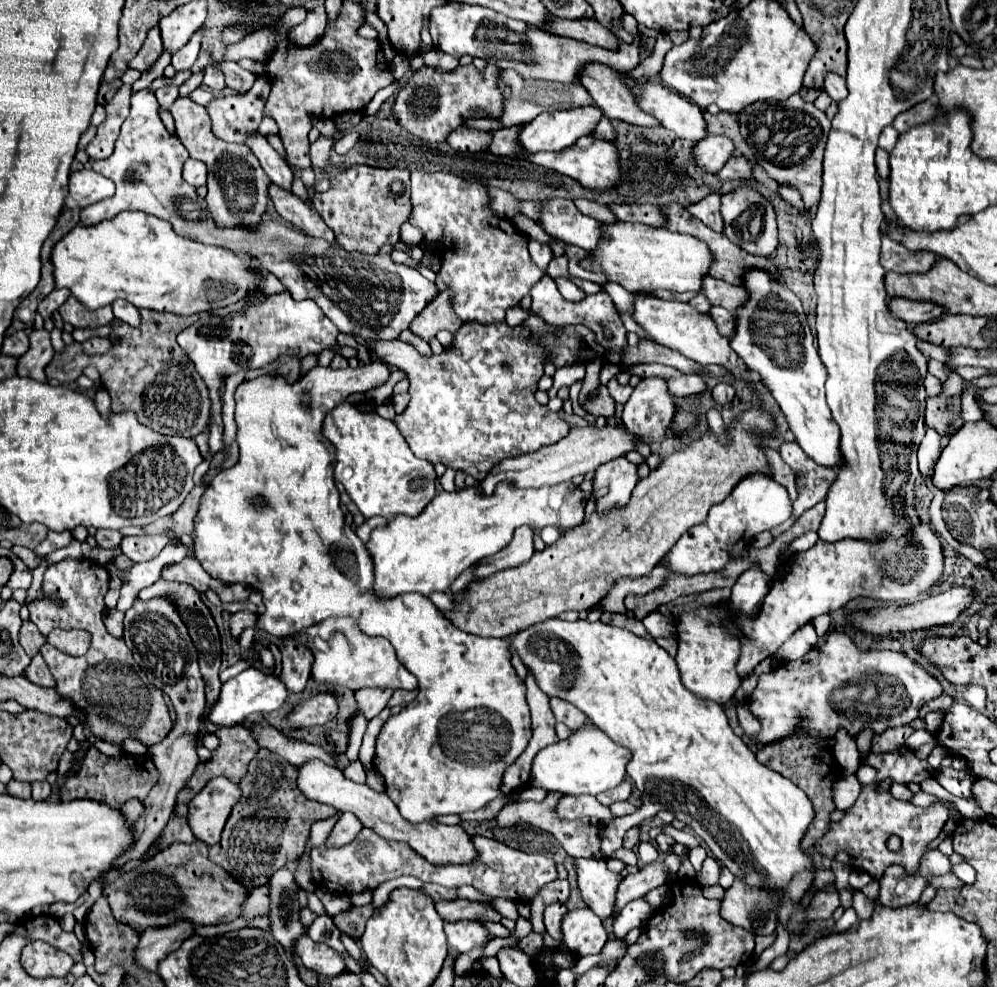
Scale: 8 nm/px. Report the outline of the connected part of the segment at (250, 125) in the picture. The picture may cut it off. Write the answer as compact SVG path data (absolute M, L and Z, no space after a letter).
M265 75L257 77L257 83L247 95L217 95L207 103L207 115L211 119L213 135L230 143L244 143L247 135L253 135L263 119L263 107L269 97L271 83Z

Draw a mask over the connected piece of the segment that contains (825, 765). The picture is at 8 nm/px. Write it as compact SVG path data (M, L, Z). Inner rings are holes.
M783 739L783 743L769 743L765 745L763 749L757 751L757 759L759 763L763 763L765 767L773 769L773 771L779 771L783 777L787 777L789 781L793 781L799 789L805 791L805 795L811 799L813 803L813 809L815 809L815 819L813 823L809 825L807 833L803 835L801 839L801 849L803 851L809 851L811 845L821 839L827 829L831 827L831 821L829 821L829 813L835 811L835 805L833 805L833 797L831 797L831 789L833 789L833 783L839 779L841 771L831 755L831 751L827 747L819 747L815 745L819 739Z

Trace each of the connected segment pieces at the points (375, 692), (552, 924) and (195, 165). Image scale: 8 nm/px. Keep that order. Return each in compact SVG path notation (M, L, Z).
M359 689L355 691L355 701L357 701L357 711L369 721L373 719L375 715L379 715L389 697L391 697L391 689Z
M551 903L551 905L547 905L547 909L545 909L545 913L543 913L545 929L547 929L547 933L549 933L555 941L561 941L561 939L559 939L559 921L563 919L565 913L567 913L567 907L561 905L561 903Z
M187 159L185 167L183 167L183 179L193 185L193 187L201 187L207 181L207 167L203 167L203 163L199 163L197 159Z

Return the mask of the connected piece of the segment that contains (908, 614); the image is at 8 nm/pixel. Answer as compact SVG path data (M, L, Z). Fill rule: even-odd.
M953 587L947 589L939 595L931 595L915 605L889 605L885 609L873 609L869 613L853 613L851 615L851 623L861 629L861 631L869 631L869 633L879 633L879 635L895 635L899 631L913 631L913 629L929 629L929 627L937 627L937 625L951 625L957 621L957 617L967 611L971 607L971 603L975 601L975 591L971 587Z

